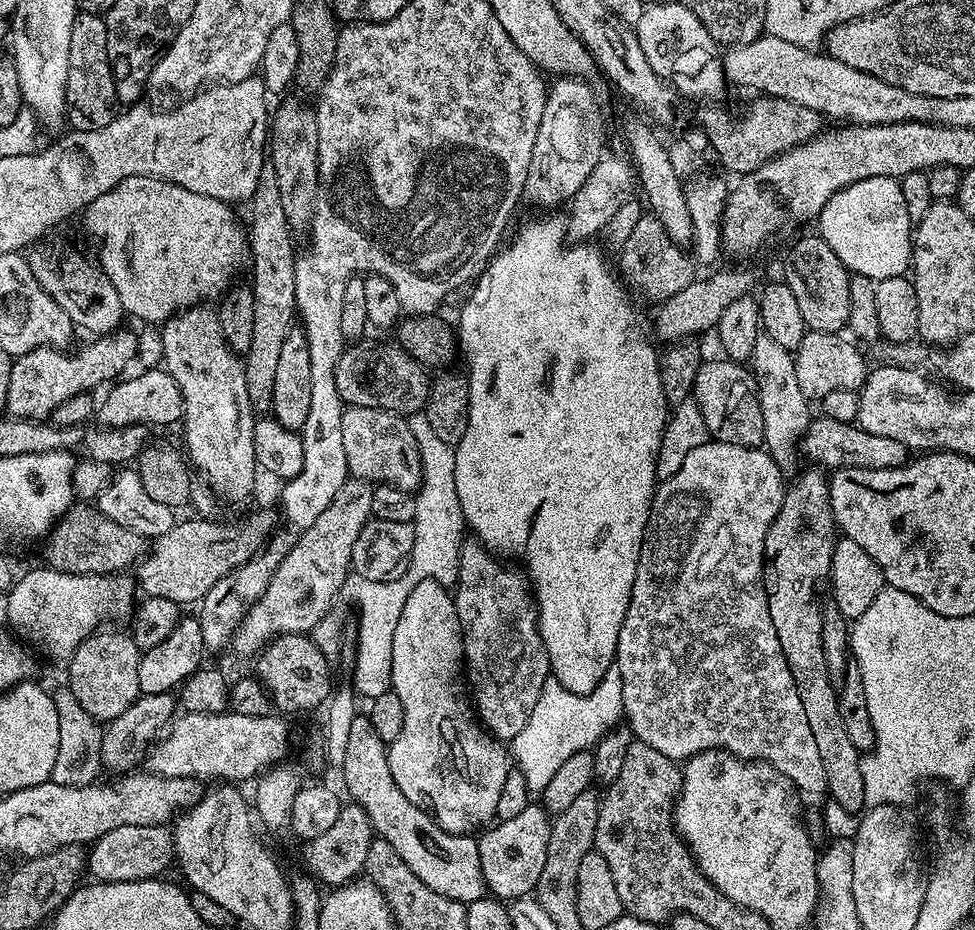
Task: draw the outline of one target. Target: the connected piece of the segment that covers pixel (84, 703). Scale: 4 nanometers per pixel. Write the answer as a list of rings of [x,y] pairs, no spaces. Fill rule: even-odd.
[[[112,626],[93,632],[77,646],[73,651],[72,660],[66,665],[66,671],[68,671],[66,684],[72,688],[75,698],[81,704],[82,709],[86,710],[86,714],[99,722],[107,722],[118,718],[118,714],[125,712],[140,697],[142,693],[138,686],[138,666],[141,655],[142,651],[133,637],[127,631],[126,633],[115,632]]]

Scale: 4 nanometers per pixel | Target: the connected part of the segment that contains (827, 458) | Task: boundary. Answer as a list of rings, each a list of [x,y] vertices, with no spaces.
[[[817,415],[808,421],[808,429],[802,437],[804,452],[813,460],[813,465],[824,470],[838,468],[861,468],[862,470],[890,470],[909,463],[910,452],[895,438],[882,438],[879,434],[866,434],[855,423],[834,422],[834,418]]]

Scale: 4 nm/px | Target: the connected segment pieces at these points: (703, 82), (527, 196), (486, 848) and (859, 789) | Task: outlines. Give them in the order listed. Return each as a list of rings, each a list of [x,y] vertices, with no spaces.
[[[678,2],[649,3],[644,9],[644,17],[634,27],[650,66],[654,66],[656,73],[667,80],[681,97],[716,96],[726,88],[721,49],[710,38],[706,26],[702,26],[686,6]]]
[[[565,76],[553,79],[548,88],[546,110],[542,110],[542,126],[538,126],[538,138],[534,138],[534,154],[523,194],[525,201],[548,208],[544,210],[556,210],[563,200],[571,201],[605,151],[604,116],[588,83],[584,78]]]
[[[529,802],[522,814],[514,814],[514,818],[493,823],[479,833],[476,845],[478,858],[482,858],[482,878],[485,889],[495,899],[513,902],[535,893],[538,877],[546,863],[546,842],[550,842],[551,829],[549,812],[539,803]]]
[[[801,471],[795,477],[797,480],[787,485],[782,506],[766,534],[764,589],[770,606],[770,622],[774,622],[774,634],[778,634],[778,646],[782,646],[790,674],[794,674],[794,686],[798,686],[798,698],[802,698],[802,710],[814,733],[822,770],[826,770],[827,795],[844,812],[856,814],[866,804],[860,765],[862,753],[850,742],[842,727],[842,714],[838,714],[838,690],[826,670],[826,654],[822,654],[824,613],[821,601],[816,601],[820,583],[823,580],[825,583],[832,571],[838,529],[830,506],[829,477],[823,471],[812,471],[816,472]]]

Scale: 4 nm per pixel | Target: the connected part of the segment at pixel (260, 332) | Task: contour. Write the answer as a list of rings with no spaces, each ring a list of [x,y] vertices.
[[[266,162],[259,174],[258,186],[255,187],[249,207],[250,222],[248,221],[246,232],[250,268],[252,264],[250,287],[254,294],[254,327],[250,350],[244,354],[244,373],[253,407],[257,413],[264,414],[271,409],[279,352],[282,351],[282,345],[292,331],[298,314],[294,277],[297,253],[292,240],[294,233],[282,207],[278,176],[271,162]]]

